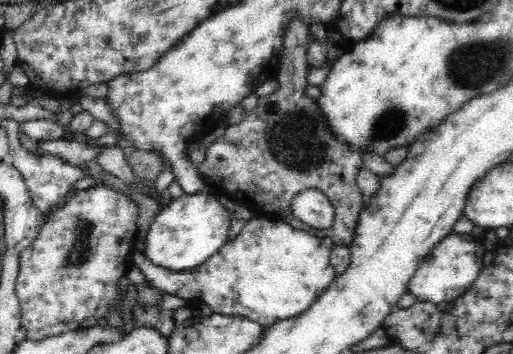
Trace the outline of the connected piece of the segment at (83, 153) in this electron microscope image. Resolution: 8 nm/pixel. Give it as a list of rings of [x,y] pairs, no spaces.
[[[38,139],[38,147],[45,154],[50,154],[54,157],[64,160],[64,162],[79,166],[81,163],[86,163],[95,160],[98,155],[97,147],[88,147],[85,143],[71,140],[50,140]]]

